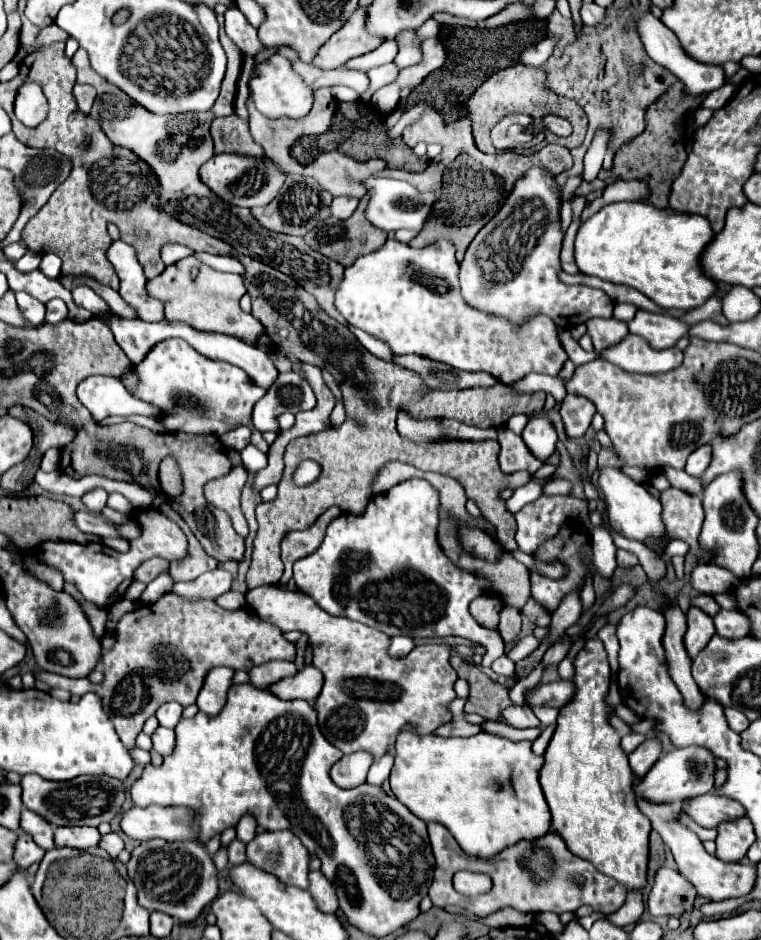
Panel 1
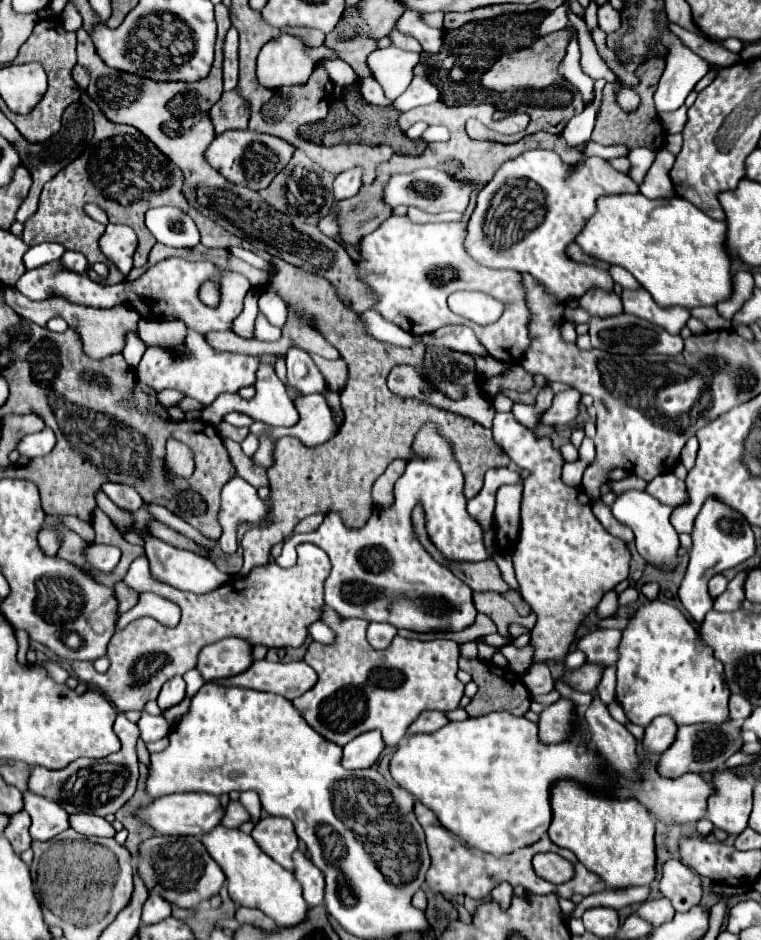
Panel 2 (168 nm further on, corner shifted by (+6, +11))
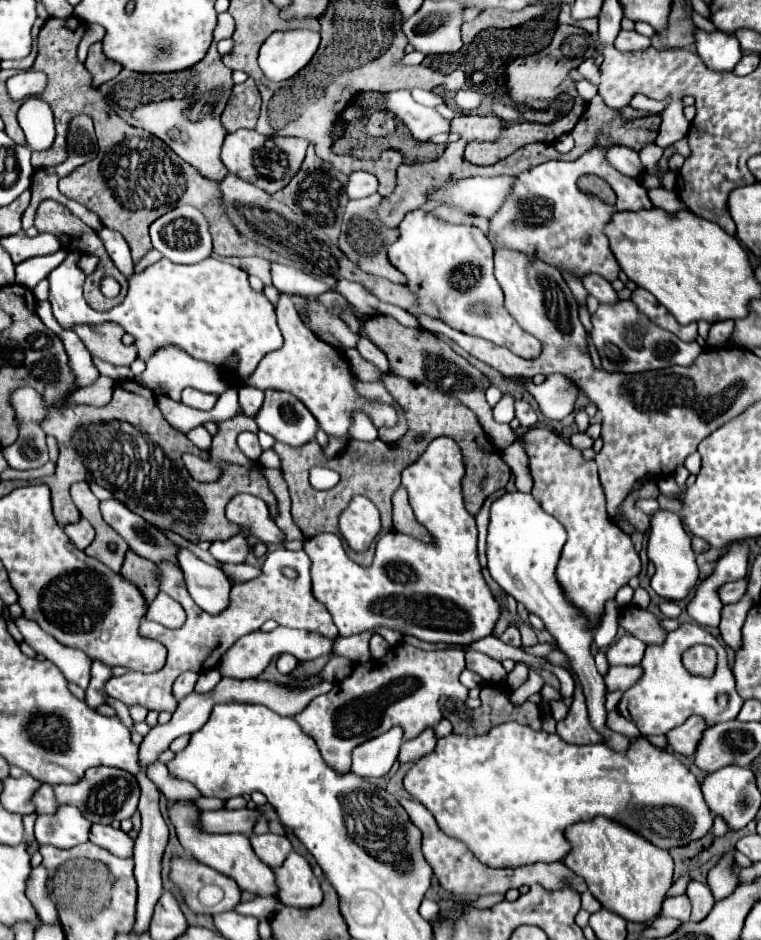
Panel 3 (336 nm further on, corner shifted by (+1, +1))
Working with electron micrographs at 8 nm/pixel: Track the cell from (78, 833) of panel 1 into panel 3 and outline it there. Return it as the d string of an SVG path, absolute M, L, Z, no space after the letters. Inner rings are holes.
M92 825L90 841L108 849L110 853L118 857L132 857L134 839L128 833L124 833L122 829L114 829L110 825Z

